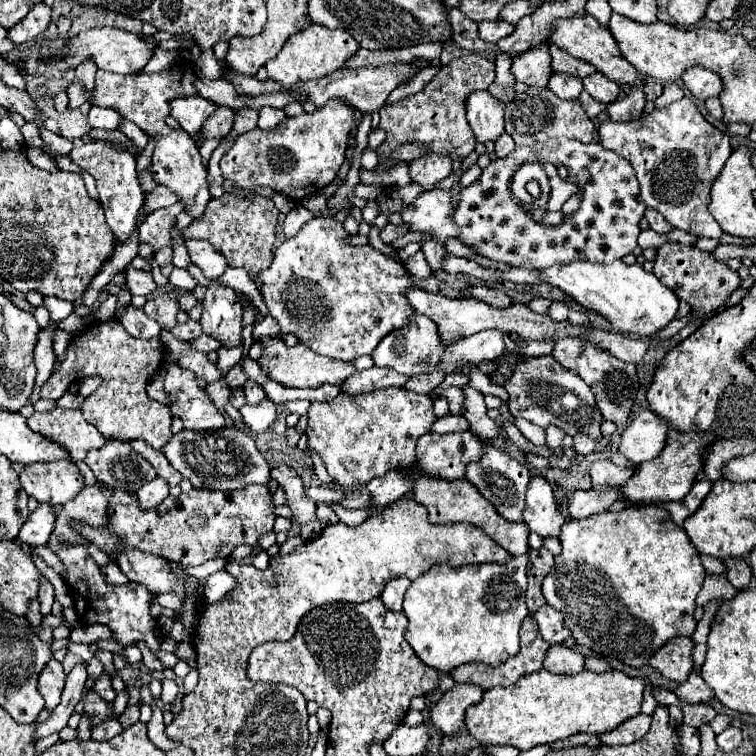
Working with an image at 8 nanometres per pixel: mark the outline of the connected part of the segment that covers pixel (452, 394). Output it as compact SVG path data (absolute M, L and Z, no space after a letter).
M445 387L437 397L445 397L449 403L449 413L463 415L463 393L461 387Z

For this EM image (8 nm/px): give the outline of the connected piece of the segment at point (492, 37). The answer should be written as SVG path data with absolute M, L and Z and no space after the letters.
M495 19L495 21L483 21L479 23L479 37L487 43L497 43L499 39L511 35L515 31L515 25Z

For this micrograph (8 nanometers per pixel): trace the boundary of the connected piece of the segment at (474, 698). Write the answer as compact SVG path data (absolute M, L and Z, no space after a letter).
M457 683L429 709L431 727L441 735L457 735L465 727L465 711L483 699L483 691L469 683Z

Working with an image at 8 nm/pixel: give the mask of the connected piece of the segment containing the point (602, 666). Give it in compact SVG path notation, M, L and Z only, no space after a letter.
M587 657L585 659L585 669L587 671L595 671L595 673L603 673L603 671L609 671L611 667L609 667L607 661L603 661L599 657Z

